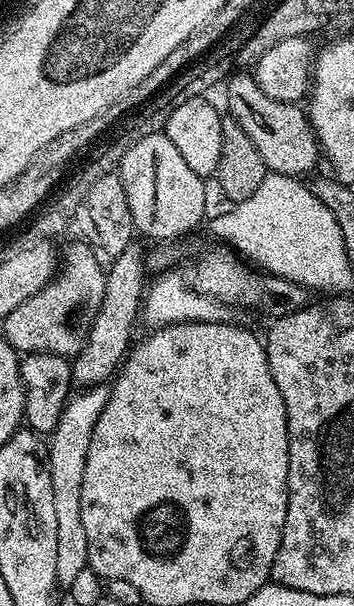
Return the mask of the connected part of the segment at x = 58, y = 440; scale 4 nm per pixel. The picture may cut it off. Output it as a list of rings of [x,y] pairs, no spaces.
[[[96,384],[72,393],[62,410],[58,426],[47,440],[49,469],[51,470],[51,494],[55,498],[55,574],[58,585],[68,590],[84,568],[89,567],[87,558],[87,534],[83,527],[83,466],[87,466],[87,446],[91,446],[91,434],[103,406],[107,406],[110,385]]]

